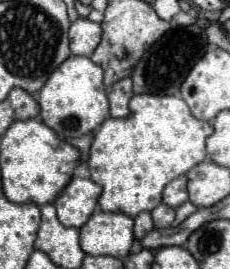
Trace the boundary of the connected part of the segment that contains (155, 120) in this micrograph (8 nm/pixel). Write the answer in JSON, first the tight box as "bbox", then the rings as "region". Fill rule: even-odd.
{"bbox":[89,95,213,217],"region":[[[133,95],[129,109],[129,117],[113,119],[109,105],[109,119],[97,129],[91,145],[89,169],[91,179],[103,187],[99,197],[101,211],[119,211],[135,217],[141,211],[153,211],[161,203],[163,187],[169,181],[179,175],[187,177],[187,171],[199,165],[207,154],[205,161],[211,161],[207,137],[213,127],[195,119],[187,103],[175,95]]]}

